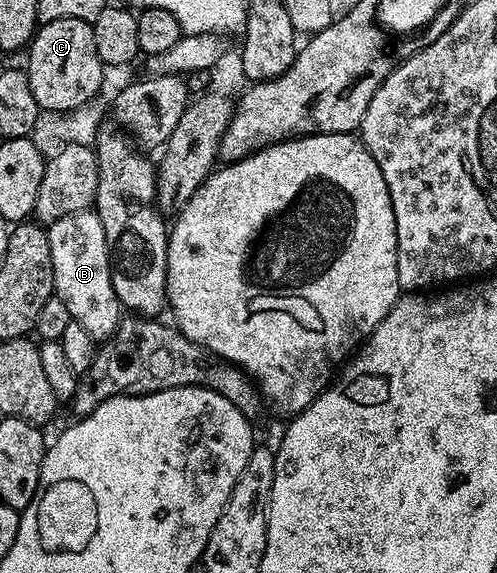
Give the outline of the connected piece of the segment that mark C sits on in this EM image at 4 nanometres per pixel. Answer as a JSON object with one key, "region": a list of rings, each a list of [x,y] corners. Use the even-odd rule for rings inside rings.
{"region":[[[52,19],[39,24],[28,46],[30,58],[24,62],[28,83],[39,110],[72,114],[74,109],[89,105],[98,95],[103,68],[96,55],[94,26],[84,19]]]}

